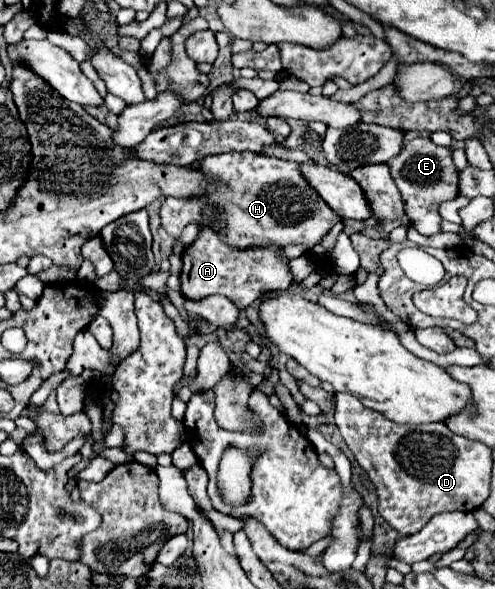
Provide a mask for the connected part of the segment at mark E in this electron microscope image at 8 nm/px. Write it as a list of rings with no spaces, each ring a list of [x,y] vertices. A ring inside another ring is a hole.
[[[417,137],[401,147],[401,153],[387,161],[391,167],[391,175],[401,191],[401,199],[405,205],[405,213],[413,227],[421,235],[435,235],[441,231],[441,217],[439,217],[439,205],[443,201],[455,199],[459,193],[459,177],[457,169],[451,159],[451,149],[439,147],[431,143],[431,139]]]

